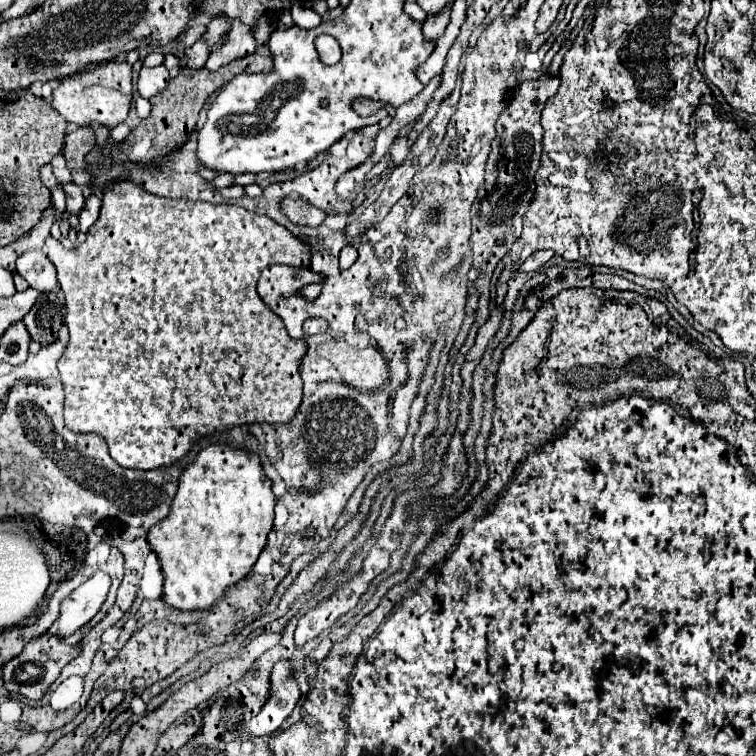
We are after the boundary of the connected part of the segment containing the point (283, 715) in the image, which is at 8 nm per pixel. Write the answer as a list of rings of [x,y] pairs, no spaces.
[[[283,658],[273,666],[271,692],[261,712],[243,728],[239,736],[273,736],[281,730],[281,724],[291,716],[295,704],[301,698],[299,684],[293,674],[293,662]]]

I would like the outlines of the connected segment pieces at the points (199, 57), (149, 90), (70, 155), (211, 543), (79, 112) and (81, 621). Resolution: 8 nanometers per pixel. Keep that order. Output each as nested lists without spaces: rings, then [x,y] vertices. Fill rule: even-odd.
[[[205,40],[195,42],[195,46],[185,52],[185,56],[187,56],[187,66],[189,66],[189,68],[203,68],[210,53],[211,50]]]
[[[163,64],[155,66],[155,68],[141,68],[138,78],[138,91],[146,99],[156,95],[159,92],[157,88],[167,88],[167,84],[171,80],[169,70]]]
[[[77,128],[69,136],[65,136],[63,154],[65,154],[65,160],[67,160],[67,168],[69,170],[87,170],[89,164],[85,162],[85,156],[95,146],[93,142],[95,142],[93,140],[93,132],[89,128]],[[83,138],[85,138],[85,142],[89,142],[89,144],[85,144],[85,148],[81,146]]]
[[[213,444],[201,450],[195,462],[181,474],[179,490],[171,504],[169,516],[157,522],[147,536],[147,542],[157,554],[165,576],[165,604],[171,604],[171,608],[181,612],[209,610],[231,586],[247,578],[267,544],[267,534],[273,530],[273,506],[275,496],[271,492],[271,480],[263,474],[255,454],[223,444]]]
[[[107,62],[97,66],[95,70],[59,80],[59,86],[53,90],[53,108],[71,124],[77,126],[101,124],[111,130],[117,124],[125,122],[133,98],[131,94],[133,94],[131,66],[127,62]]]
[[[95,572],[85,584],[71,592],[61,602],[61,614],[57,620],[57,634],[61,638],[71,636],[75,630],[85,626],[103,606],[107,592],[111,586],[111,578],[105,572]]]

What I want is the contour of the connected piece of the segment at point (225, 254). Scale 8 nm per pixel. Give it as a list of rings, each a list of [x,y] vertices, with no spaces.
[[[115,182],[105,188],[101,216],[89,228],[87,240],[79,244],[75,250],[67,250],[53,236],[45,242],[47,256],[57,268],[57,280],[65,294],[67,316],[65,322],[71,332],[71,340],[59,358],[59,372],[65,388],[65,426],[77,434],[93,432],[101,436],[107,446],[111,458],[123,466],[133,470],[157,470],[181,460],[193,444],[215,432],[227,432],[229,428],[243,424],[287,424],[293,420],[301,406],[303,398],[303,382],[299,376],[299,362],[307,350],[305,340],[289,338],[281,318],[273,316],[273,312],[265,306],[265,302],[257,294],[257,280],[265,266],[271,264],[291,264],[291,266],[309,266],[311,264],[311,248],[301,242],[287,228],[279,226],[271,218],[251,214],[239,206],[229,204],[209,204],[209,202],[189,202],[189,200],[169,200],[159,198],[145,192],[141,186],[131,182]]]

